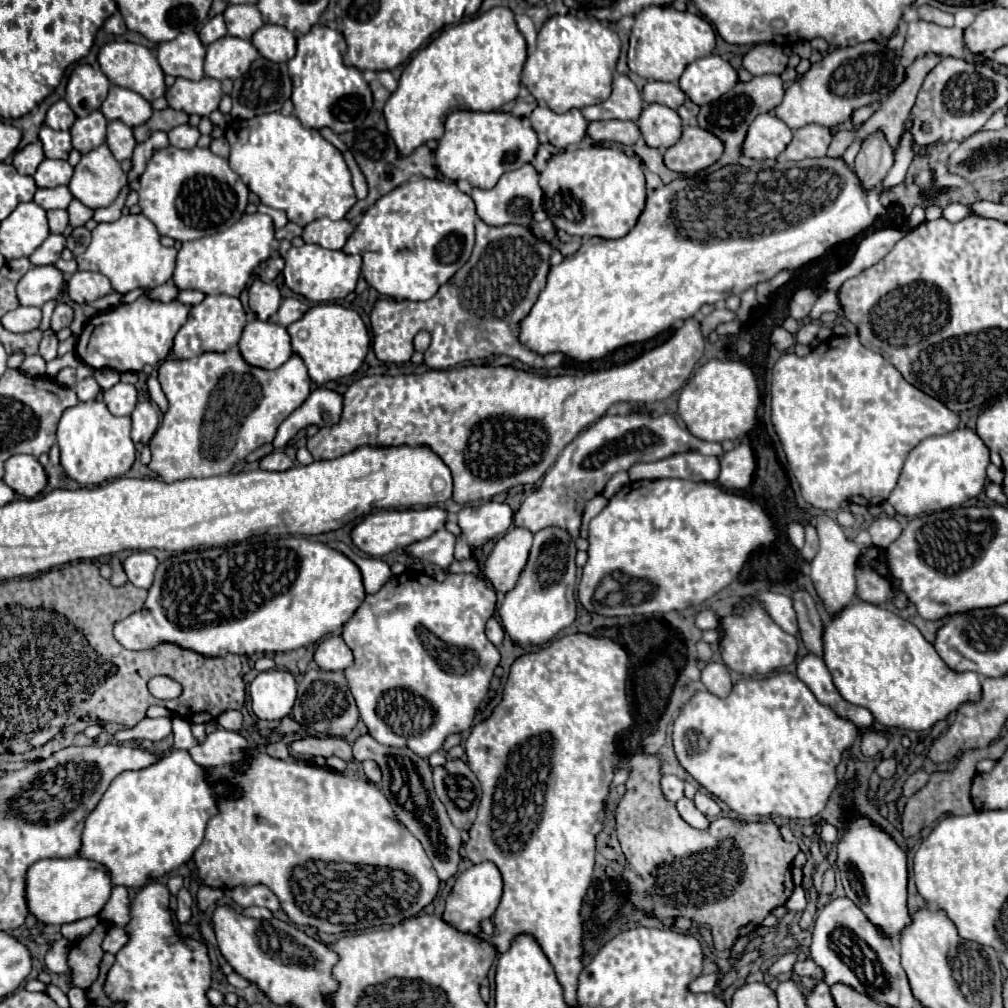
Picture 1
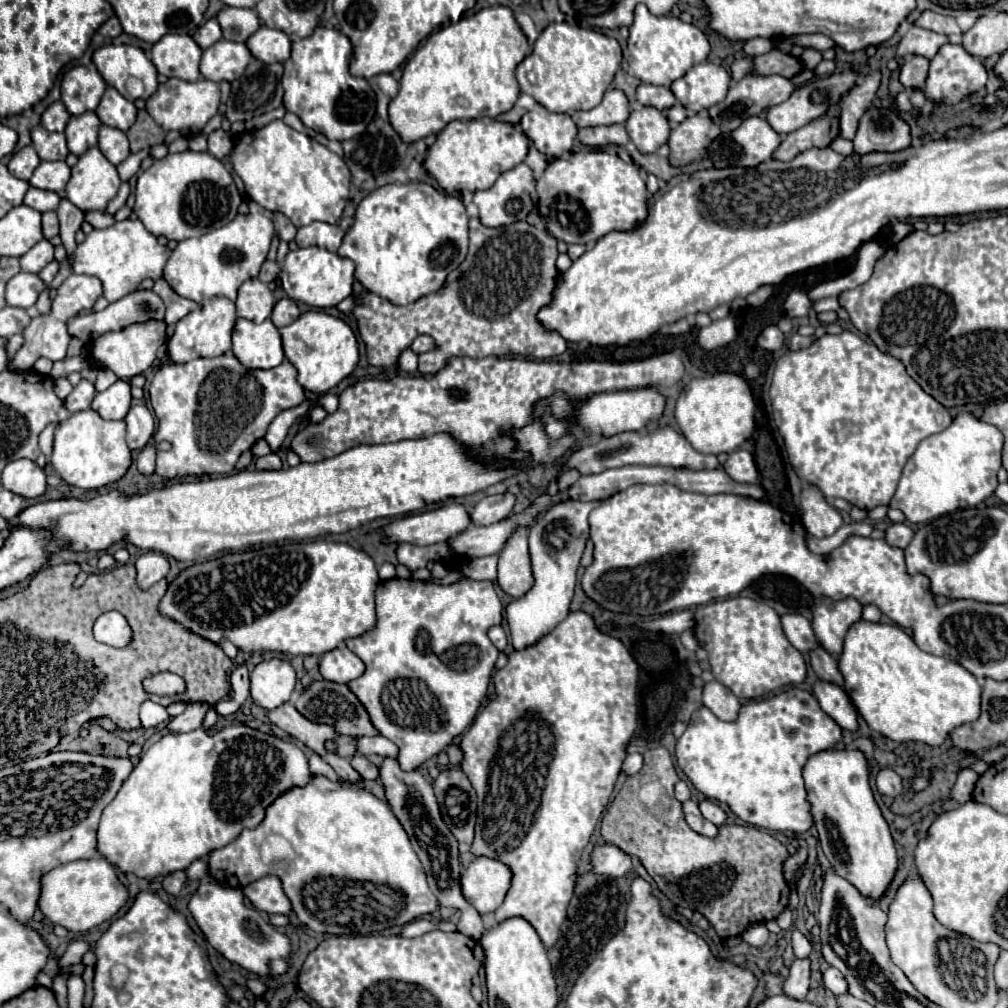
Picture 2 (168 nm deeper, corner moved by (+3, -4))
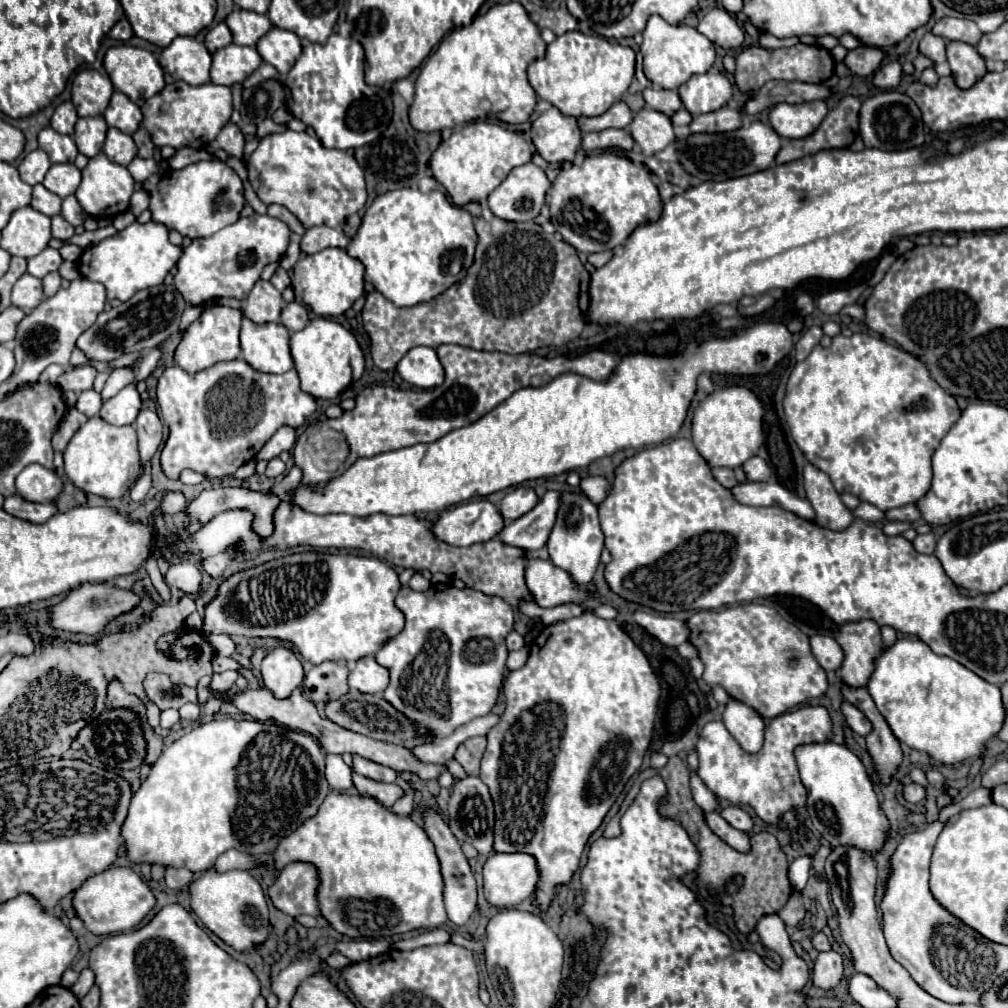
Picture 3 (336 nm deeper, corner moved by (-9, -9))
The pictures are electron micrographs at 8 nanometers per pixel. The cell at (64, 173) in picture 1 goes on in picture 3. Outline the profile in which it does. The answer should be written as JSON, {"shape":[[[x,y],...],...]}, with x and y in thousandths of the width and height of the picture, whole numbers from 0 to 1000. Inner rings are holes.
{"shape":[[[72,162],[51,164],[51,168],[47,170],[47,176],[43,180],[43,184],[49,189],[57,191],[61,197],[72,193],[76,189],[78,182],[80,182],[80,170]]]}

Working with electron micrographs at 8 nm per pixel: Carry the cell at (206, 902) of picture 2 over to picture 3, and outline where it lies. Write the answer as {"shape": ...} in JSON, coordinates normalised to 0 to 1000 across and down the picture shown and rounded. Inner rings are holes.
{"shape":[[[203,864],[189,876],[189,902],[205,922],[209,922],[219,934],[237,945],[251,945],[255,938],[265,934],[269,918],[263,886],[257,874],[251,872],[245,864]]]}

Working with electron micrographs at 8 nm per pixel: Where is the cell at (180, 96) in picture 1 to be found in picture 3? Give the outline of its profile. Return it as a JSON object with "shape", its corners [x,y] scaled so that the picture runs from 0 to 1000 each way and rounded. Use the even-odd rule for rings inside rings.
{"shape":[[[174,80],[174,82],[166,84],[154,96],[146,98],[144,104],[140,106],[140,110],[142,110],[142,122],[140,124],[148,130],[152,142],[156,146],[170,144],[174,148],[180,148],[186,144],[186,146],[201,148],[227,122],[227,116],[231,110],[229,88],[221,86],[221,84],[213,84],[213,82],[203,82],[197,86],[191,86],[184,80]],[[162,102],[166,102],[164,110],[160,106]]]}

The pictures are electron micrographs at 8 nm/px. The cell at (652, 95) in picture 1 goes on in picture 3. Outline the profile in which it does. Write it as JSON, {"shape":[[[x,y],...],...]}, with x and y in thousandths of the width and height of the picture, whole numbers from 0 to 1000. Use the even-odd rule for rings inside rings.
{"shape":[[[640,88],[638,98],[640,98],[642,106],[646,106],[650,110],[656,110],[664,116],[668,116],[678,104],[674,92],[672,90],[662,90],[662,88]]]}

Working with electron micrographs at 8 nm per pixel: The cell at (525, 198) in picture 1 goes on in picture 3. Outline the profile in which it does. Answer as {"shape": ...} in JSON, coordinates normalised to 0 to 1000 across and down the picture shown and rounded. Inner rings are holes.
{"shape":[[[529,162],[511,166],[503,178],[485,193],[485,207],[501,219],[529,219],[541,203],[545,186],[541,170]]]}

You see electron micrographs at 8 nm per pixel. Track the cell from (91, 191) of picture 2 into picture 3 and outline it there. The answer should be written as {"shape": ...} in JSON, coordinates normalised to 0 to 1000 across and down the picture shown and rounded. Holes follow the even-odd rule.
{"shape":[[[98,152],[98,154],[90,156],[86,166],[82,168],[82,180],[80,180],[78,188],[74,189],[74,195],[78,197],[78,201],[86,213],[96,215],[96,217],[98,215],[112,217],[114,213],[128,207],[132,184],[134,184],[134,180],[122,164],[116,164],[116,162],[108,160],[108,156],[104,152]]]}

